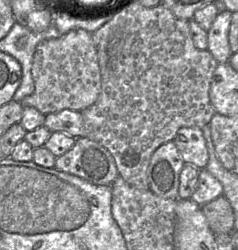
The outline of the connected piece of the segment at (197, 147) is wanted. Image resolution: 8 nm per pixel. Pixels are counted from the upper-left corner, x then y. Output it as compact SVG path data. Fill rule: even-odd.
M181 127L173 139L185 164L205 169L209 153L206 141L199 127Z

